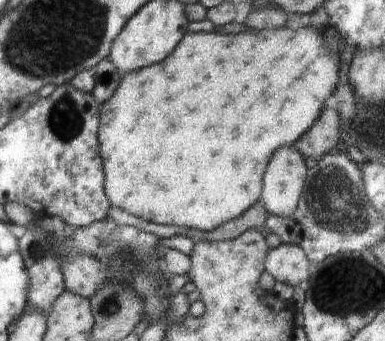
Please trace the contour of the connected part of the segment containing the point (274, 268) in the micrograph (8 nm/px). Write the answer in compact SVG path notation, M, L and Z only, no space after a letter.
M281 244L267 253L264 270L273 280L279 280L289 286L305 285L310 277L313 264L306 252L297 245Z

